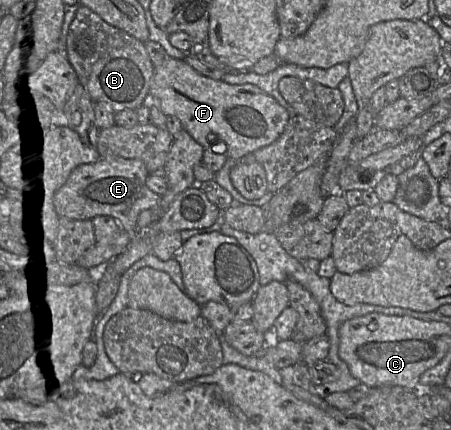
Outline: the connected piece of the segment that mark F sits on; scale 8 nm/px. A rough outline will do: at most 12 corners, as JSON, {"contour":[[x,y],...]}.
{"contour":[[169,57],[147,103],[203,148],[238,160],[243,197],[268,192],[253,152],[288,111],[254,84],[231,85]]}

